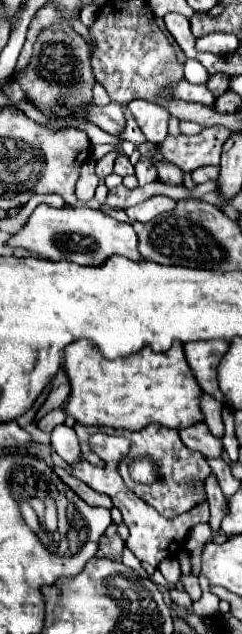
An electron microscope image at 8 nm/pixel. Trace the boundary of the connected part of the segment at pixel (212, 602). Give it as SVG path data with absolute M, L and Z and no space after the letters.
M203 578L203 580L199 580L199 584L201 584L201 590L203 590L203 596L201 596L199 602L193 602L193 612L203 614L205 618L211 616L211 614L219 614L219 598L211 592L209 582Z

